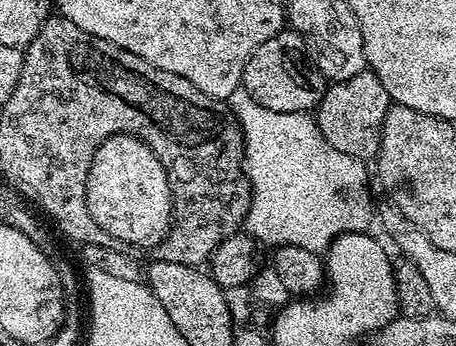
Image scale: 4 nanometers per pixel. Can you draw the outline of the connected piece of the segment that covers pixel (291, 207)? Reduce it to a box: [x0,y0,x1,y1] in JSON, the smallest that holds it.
[228,87,370,253]

